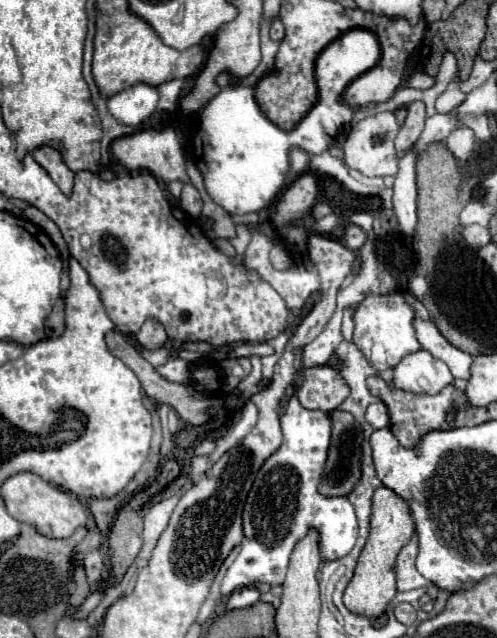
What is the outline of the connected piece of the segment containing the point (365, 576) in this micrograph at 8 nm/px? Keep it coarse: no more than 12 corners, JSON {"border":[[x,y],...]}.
{"border":[[373,494],[371,532],[343,604],[381,616],[397,592],[395,560],[415,532],[409,504]]}

